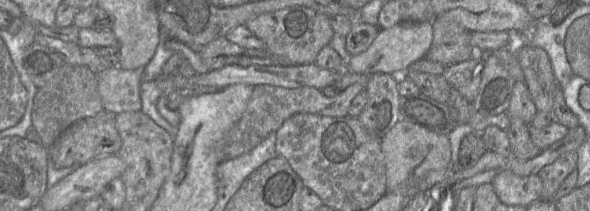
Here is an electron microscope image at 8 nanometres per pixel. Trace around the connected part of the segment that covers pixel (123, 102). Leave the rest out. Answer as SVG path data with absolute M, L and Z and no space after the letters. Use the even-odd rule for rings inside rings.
M118 66L96 76L104 111L120 114L141 110L142 70L124 70Z

